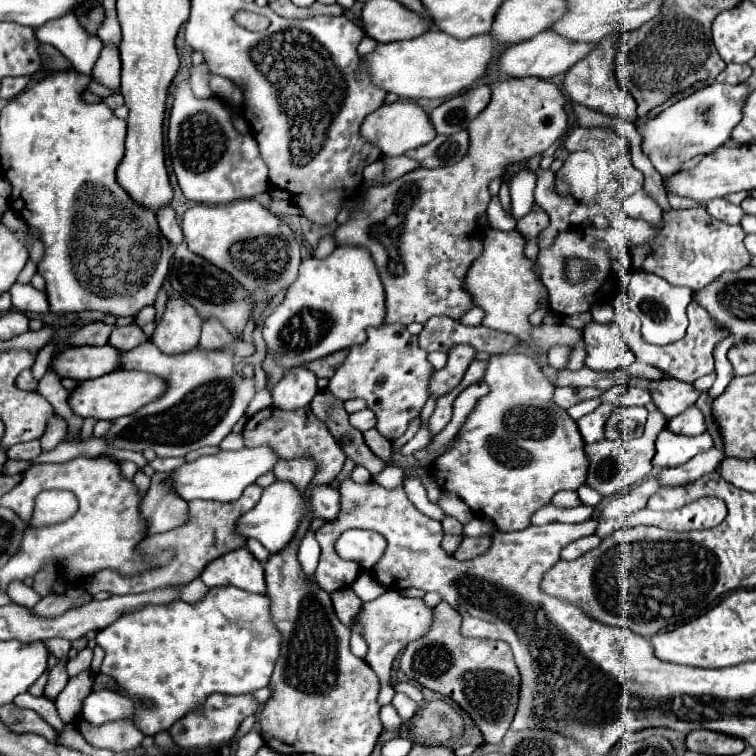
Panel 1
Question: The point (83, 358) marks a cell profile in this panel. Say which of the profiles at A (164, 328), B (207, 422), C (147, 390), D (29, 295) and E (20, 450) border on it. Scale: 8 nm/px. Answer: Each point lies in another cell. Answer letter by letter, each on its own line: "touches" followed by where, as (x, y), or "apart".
A: apart
B: touches (120, 360)
C: touches (99, 376)
D: apart
E: apart

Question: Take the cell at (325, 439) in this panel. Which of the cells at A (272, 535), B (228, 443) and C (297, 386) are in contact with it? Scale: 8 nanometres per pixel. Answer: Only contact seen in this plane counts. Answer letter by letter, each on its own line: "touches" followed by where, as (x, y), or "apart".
A: touches (320, 483)
B: touches (242, 439)
C: touches (289, 410)

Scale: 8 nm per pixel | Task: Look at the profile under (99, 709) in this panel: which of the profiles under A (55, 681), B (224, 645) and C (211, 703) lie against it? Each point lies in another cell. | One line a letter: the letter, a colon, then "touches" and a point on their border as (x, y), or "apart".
A: apart
B: touches (130, 700)
C: apart

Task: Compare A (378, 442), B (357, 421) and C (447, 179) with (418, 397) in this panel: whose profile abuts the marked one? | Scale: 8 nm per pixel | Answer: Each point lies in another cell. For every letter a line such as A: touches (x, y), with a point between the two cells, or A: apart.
A: touches (381, 434)
B: touches (374, 414)
C: touches (396, 323)

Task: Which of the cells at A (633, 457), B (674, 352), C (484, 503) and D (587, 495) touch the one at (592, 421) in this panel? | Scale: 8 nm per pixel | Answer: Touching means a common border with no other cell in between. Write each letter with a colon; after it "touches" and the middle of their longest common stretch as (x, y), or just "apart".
A: touches (594, 441)
B: apart
C: touches (579, 432)
D: apart

